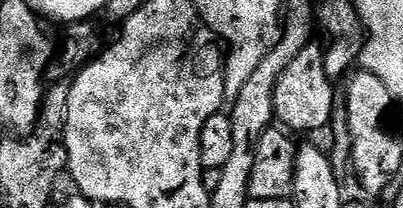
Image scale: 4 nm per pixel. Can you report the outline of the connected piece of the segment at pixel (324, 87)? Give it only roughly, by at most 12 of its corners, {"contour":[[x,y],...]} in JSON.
{"contour":[[307,45],[275,88],[292,134],[330,126],[337,98],[324,46]]}

